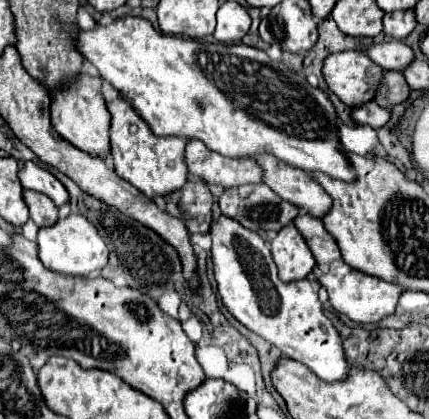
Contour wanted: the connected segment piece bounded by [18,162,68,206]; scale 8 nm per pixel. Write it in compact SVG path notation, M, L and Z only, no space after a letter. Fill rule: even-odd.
M24 162L20 172L18 172L18 178L22 182L22 188L44 192L46 196L52 198L52 202L56 206L62 206L62 204L68 202L68 192L58 182L58 178L52 172L48 172L46 168L42 168L42 166L34 164L34 162Z

